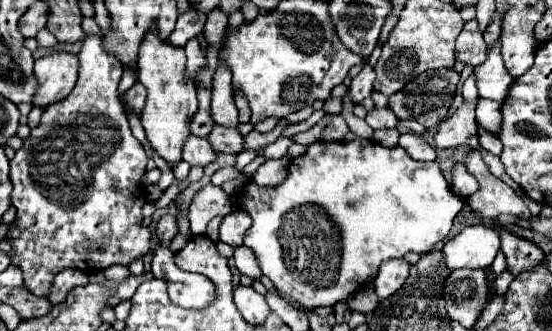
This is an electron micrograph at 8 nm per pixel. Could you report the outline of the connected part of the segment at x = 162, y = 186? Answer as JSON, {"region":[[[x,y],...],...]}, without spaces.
{"region":[[[150,148],[156,167],[162,171],[161,178],[157,183],[160,190],[165,191],[174,181],[175,176],[172,169],[167,165],[166,161],[157,155],[157,152]]]}

